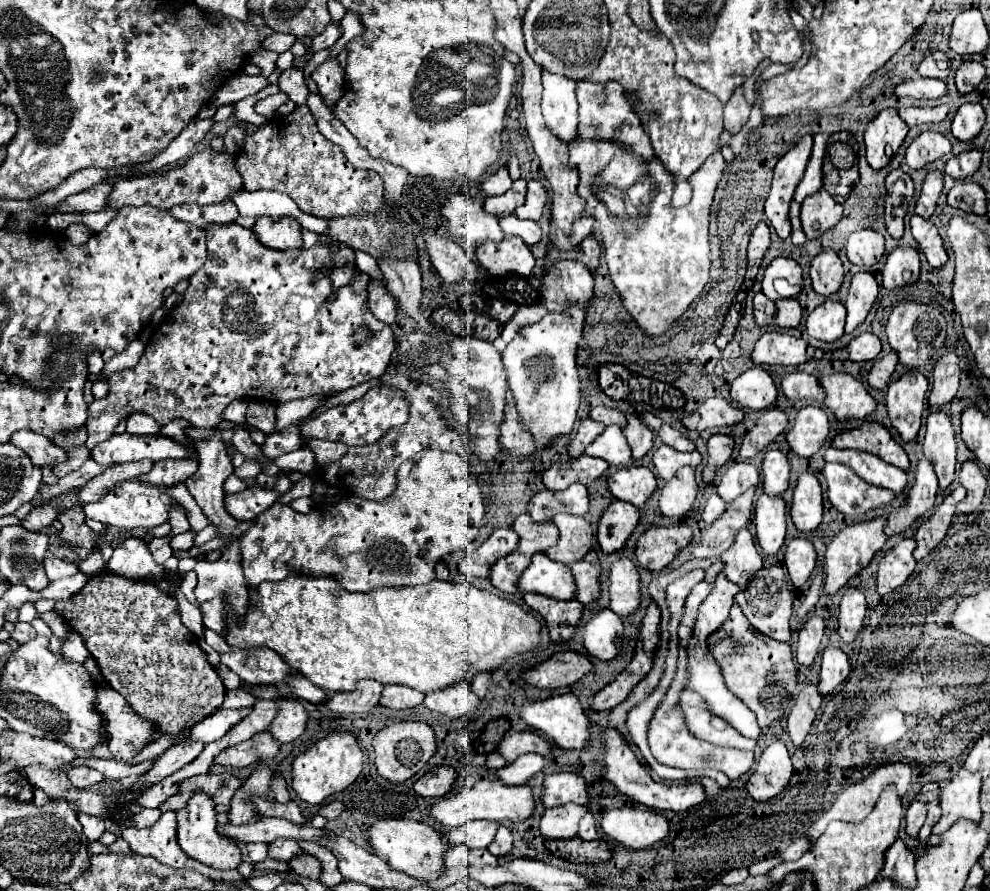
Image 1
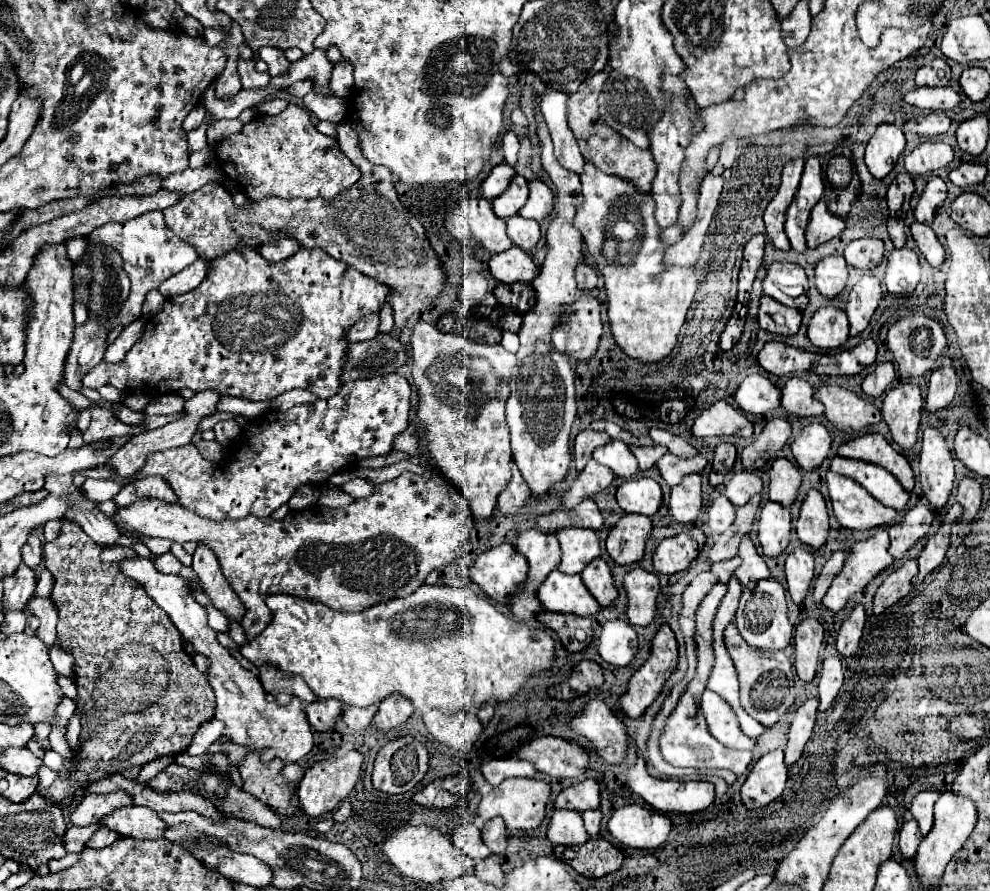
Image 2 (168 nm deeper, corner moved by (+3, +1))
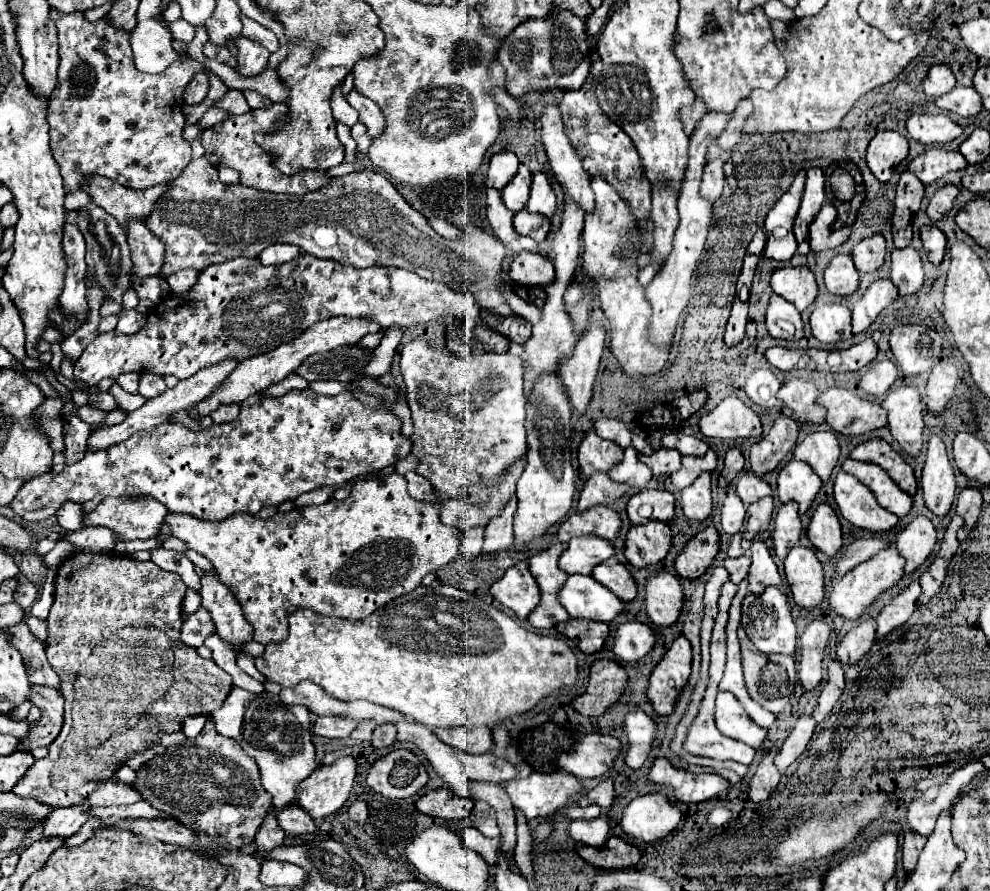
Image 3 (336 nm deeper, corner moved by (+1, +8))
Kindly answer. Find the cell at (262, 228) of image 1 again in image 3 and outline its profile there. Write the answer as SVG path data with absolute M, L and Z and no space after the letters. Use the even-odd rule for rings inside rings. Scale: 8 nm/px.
M272 244L272 246L264 248L264 252L258 258L260 258L260 262L264 266L270 266L270 264L290 262L298 254L300 254L300 246L292 246L292 244Z

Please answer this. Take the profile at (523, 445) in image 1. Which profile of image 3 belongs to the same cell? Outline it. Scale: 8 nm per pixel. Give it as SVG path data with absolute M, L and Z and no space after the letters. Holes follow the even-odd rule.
M512 496L508 506L504 506L502 514L494 518L494 522L490 522L486 526L484 532L484 552L498 552L498 550L508 550L514 542L514 532L512 532L512 520L514 520L514 512L516 512L516 502L518 498Z

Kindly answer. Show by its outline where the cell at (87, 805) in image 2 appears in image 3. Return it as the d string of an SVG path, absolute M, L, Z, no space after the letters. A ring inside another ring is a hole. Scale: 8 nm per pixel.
M84 802L82 806L72 806L72 808L54 808L52 814L48 816L46 824L44 824L44 836L72 836L76 834L84 822L88 822L92 818L90 814L90 806Z

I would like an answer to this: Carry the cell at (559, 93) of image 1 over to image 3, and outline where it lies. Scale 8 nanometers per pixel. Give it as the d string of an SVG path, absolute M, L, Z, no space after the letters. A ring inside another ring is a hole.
M548 104L548 106L544 106L544 112L542 112L540 122L542 122L542 144L544 144L544 148L546 148L546 154L548 154L552 172L554 172L554 178L568 190L568 194L570 194L586 212L592 212L592 208L594 208L594 194L592 194L592 188L590 188L590 174L584 172L584 168L582 168L582 158L576 156L576 150L572 150L572 144L568 142L568 136L564 134L564 124L562 124L562 116L560 116L558 104Z

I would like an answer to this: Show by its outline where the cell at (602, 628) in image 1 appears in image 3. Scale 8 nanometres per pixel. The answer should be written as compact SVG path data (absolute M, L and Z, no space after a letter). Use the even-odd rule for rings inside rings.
M622 622L616 628L612 652L622 662L636 662L654 646L654 632L642 622Z

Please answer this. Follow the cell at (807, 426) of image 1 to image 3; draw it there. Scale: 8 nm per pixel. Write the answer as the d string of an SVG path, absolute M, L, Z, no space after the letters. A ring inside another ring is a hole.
M830 430L812 432L794 448L794 458L810 464L810 468L822 480L830 478L834 466L838 464L838 456L840 456L840 446L834 432Z

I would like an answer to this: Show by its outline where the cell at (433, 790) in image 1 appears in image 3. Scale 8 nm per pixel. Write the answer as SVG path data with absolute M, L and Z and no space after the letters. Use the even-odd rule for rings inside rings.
M436 788L426 792L418 802L416 808L428 816L438 816L444 820L458 820L470 816L474 802L470 798L462 798L454 794L450 788Z

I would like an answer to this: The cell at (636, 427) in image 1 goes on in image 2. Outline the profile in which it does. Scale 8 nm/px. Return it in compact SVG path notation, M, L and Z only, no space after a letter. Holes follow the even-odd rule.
M650 445L650 447L630 447L630 451L632 451L634 457L638 459L640 469L642 469L642 471L648 471L648 469L652 469L652 467L658 463L658 459L660 459L668 449L662 447L662 445Z

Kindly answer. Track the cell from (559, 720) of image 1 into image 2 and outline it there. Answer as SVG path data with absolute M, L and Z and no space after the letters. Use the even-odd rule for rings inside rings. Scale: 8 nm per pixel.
M592 699L584 713L574 717L568 727L574 733L584 735L604 761L622 763L628 751L628 729L602 699Z

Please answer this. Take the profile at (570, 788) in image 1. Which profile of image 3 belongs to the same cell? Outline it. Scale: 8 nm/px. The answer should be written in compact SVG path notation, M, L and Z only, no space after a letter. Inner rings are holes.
M612 778L600 782L598 786L594 786L592 790L588 790L584 796L580 796L578 806L588 806L588 804L598 804L602 808L608 808L612 804L614 798L614 786L612 786Z

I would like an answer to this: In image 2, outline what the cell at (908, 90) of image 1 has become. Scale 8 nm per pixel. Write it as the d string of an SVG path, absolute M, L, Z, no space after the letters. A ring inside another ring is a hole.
M942 87L942 89L914 89L906 93L904 101L920 109L932 109L932 111L948 109L950 111L960 105L962 97L952 87Z

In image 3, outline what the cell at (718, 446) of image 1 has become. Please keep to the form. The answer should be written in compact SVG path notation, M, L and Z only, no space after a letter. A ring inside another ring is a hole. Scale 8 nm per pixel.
M738 446L728 448L728 452L726 452L726 456L724 456L724 468L722 468L722 472L720 472L720 486L726 488L726 486L738 476L738 472L740 472L742 468L744 468L744 456L742 456L742 452L738 450Z

